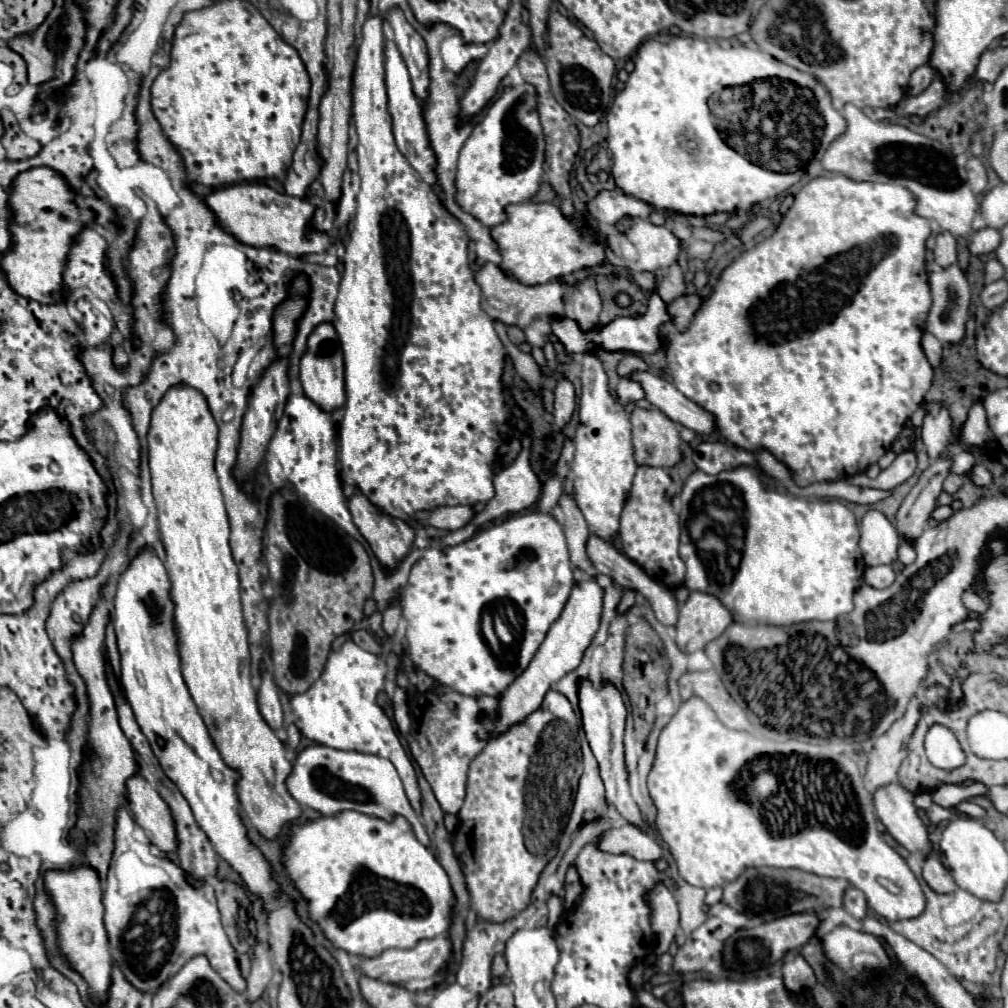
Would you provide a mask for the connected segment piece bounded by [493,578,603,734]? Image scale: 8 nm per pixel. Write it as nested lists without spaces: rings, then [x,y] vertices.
[[[585,578],[585,580],[581,580],[581,582],[577,582],[573,586],[571,596],[569,596],[569,600],[567,600],[561,616],[549,628],[549,632],[547,632],[543,644],[539,646],[539,650],[535,652],[531,664],[501,694],[501,700],[499,700],[499,720],[495,722],[495,732],[493,734],[499,734],[499,732],[507,730],[509,726],[521,722],[525,716],[529,716],[533,710],[537,710],[541,706],[541,702],[543,702],[545,692],[557,680],[561,680],[567,672],[571,672],[571,670],[575,670],[579,666],[585,648],[591,644],[593,634],[599,628],[601,596],[603,596],[603,588],[597,584],[595,578]]]

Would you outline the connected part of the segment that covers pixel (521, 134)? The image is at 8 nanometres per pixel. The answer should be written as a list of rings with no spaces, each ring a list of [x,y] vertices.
[[[519,84],[519,86],[507,86],[503,88],[503,94],[491,102],[481,122],[473,126],[471,136],[461,148],[459,164],[457,164],[457,202],[459,206],[473,214],[481,224],[493,228],[507,220],[505,208],[509,204],[517,202],[529,202],[541,188],[543,178],[543,162],[545,162],[545,134],[539,122],[537,112],[537,90],[531,84]]]

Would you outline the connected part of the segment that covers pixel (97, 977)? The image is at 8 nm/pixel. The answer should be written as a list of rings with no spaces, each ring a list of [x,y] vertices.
[[[75,868],[69,872],[53,870],[45,872],[45,888],[57,908],[57,934],[61,952],[69,958],[73,968],[83,974],[89,984],[89,992],[97,1002],[107,998],[107,988],[111,982],[111,956],[107,946],[107,930],[103,924],[103,884],[95,870]]]

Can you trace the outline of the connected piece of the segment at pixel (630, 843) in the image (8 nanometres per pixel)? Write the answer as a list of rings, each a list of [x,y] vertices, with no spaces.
[[[627,824],[623,828],[607,830],[599,836],[599,848],[611,854],[629,854],[637,860],[659,860],[663,856],[663,848],[659,846],[657,838],[641,828],[633,828]]]

